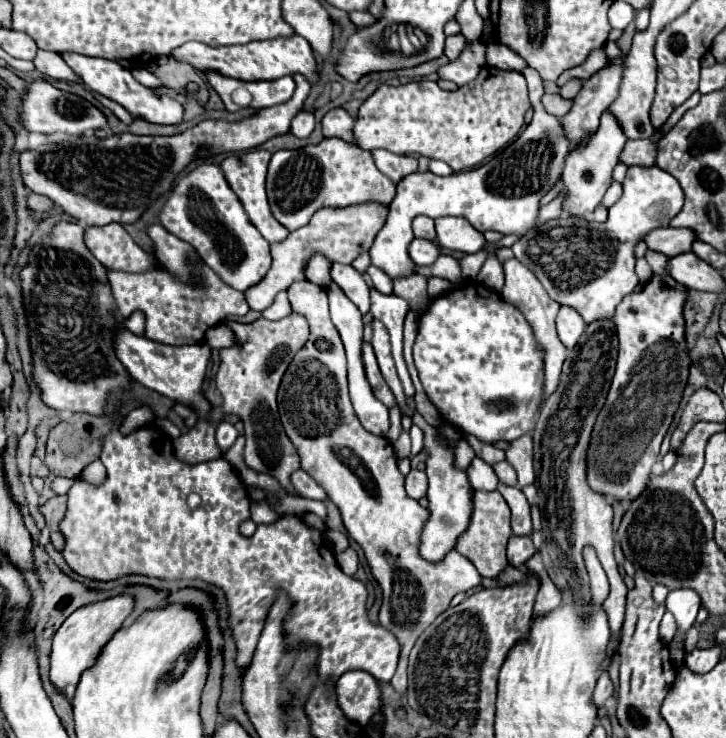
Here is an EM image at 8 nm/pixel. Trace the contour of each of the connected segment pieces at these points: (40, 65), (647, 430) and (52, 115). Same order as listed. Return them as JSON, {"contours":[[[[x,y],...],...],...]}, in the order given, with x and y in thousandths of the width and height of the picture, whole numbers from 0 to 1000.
{"contours":[[[[54,68],[51,79],[45,81],[48,92],[76,108],[98,108],[98,111],[112,111],[112,106],[87,84],[87,76],[79,70],[65,70],[65,68]]],[[[899,371],[883,396],[869,396],[864,404],[855,407],[847,420],[847,439],[853,455],[850,501],[842,518],[836,545],[820,572],[814,602],[809,610],[809,650],[820,667],[844,672],[847,678],[875,678],[894,653],[894,640],[905,626],[908,604],[935,553],[952,499],[949,472],[944,461],[941,409],[946,409],[946,390],[935,388],[935,382],[930,382],[927,377]]],[[[62,108],[43,111],[32,136],[29,146],[29,168],[40,179],[56,179],[56,182],[76,182],[76,179],[92,179],[98,184],[114,184],[120,179],[131,179],[142,171],[147,171],[147,157],[131,146],[117,133],[109,133],[98,125],[87,125],[76,117],[70,117]]]]}

